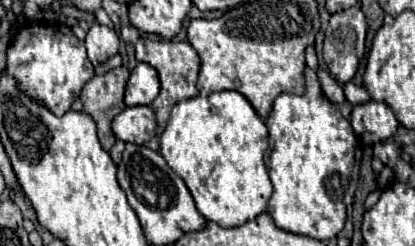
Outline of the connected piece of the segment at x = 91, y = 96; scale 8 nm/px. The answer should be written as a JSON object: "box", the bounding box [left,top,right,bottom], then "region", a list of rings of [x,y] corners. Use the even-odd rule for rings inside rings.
{"box":[79,67,129,151],"region":[[[117,67],[103,75],[95,75],[89,83],[85,83],[79,95],[85,113],[91,115],[91,119],[97,123],[97,135],[105,151],[109,151],[117,141],[111,131],[111,121],[127,107],[123,101],[127,79],[129,71],[125,67]]]}

